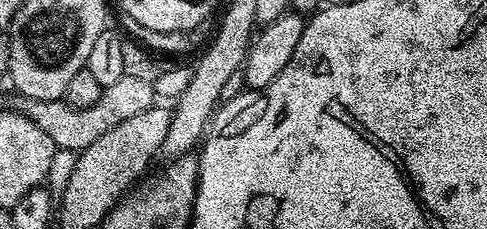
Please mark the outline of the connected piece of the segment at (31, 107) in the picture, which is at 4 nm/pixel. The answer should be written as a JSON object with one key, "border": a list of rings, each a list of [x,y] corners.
{"border":[[[124,74],[122,78],[115,80],[115,84],[104,87],[99,100],[95,100],[95,104],[87,108],[75,108],[64,100],[48,102],[18,97],[16,101],[16,109],[22,114],[28,114],[31,121],[39,124],[39,128],[43,128],[43,132],[51,136],[59,150],[80,152],[95,144],[95,140],[99,140],[103,132],[111,132],[115,124],[123,124],[123,120],[131,120],[131,116],[139,116],[139,112],[155,105],[155,86],[147,80],[138,80],[136,76]]]}

